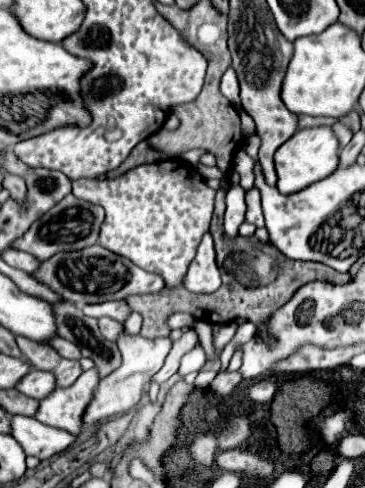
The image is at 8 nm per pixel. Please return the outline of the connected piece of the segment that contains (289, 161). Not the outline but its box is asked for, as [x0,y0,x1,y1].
[274,126,338,194]

